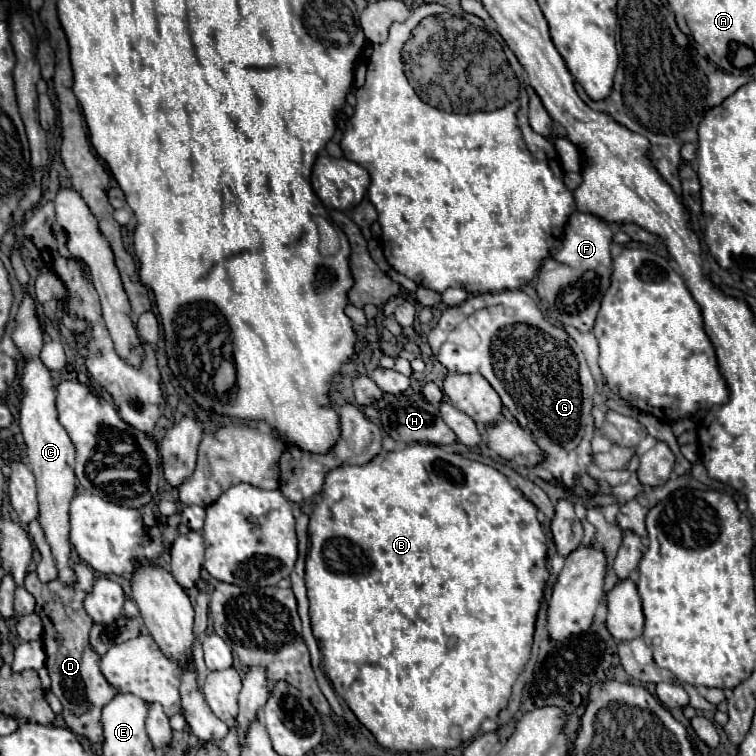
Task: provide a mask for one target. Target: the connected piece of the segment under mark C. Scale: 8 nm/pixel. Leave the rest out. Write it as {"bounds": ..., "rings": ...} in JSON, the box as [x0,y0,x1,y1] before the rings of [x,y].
{"bounds":[11,291,75,583],"rings":[[[29,291],[25,293],[19,305],[19,311],[15,315],[15,331],[11,339],[23,357],[21,381],[19,381],[21,391],[23,391],[19,425],[21,425],[25,445],[27,445],[27,459],[37,479],[37,497],[39,497],[39,509],[41,509],[39,521],[45,529],[47,543],[51,545],[53,557],[57,561],[59,579],[63,583],[73,583],[73,571],[71,571],[71,559],[69,559],[69,553],[71,553],[69,549],[69,503],[75,497],[75,473],[73,473],[75,447],[67,431],[57,421],[57,409],[55,409],[57,395],[55,395],[55,387],[51,381],[51,373],[39,359],[41,347],[43,347],[43,329],[37,317],[35,299],[31,297]]]}

